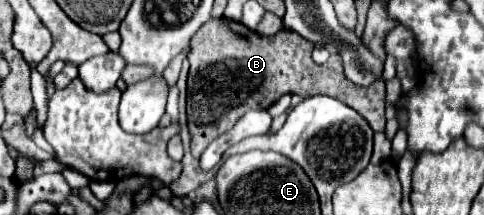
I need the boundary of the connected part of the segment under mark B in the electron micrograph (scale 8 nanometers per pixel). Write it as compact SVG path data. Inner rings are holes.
M219 18L209 20L199 28L199 32L191 40L191 52L187 56L191 70L187 80L187 118L189 118L189 132L191 132L191 150L193 156L201 156L201 152L215 140L219 134L231 130L235 122L249 110L267 110L275 104L283 94L299 94L301 98L311 98L315 94L327 94L337 98L357 110L373 128L373 132L385 130L385 84L375 82L371 88L359 88L349 84L343 74L341 56L335 54L335 66L319 66L311 58L311 42L291 30L281 30L273 38L263 38L257 32L245 28L239 22Z

